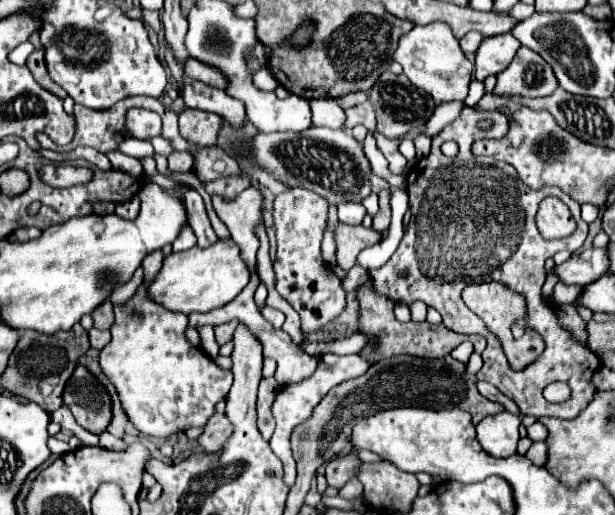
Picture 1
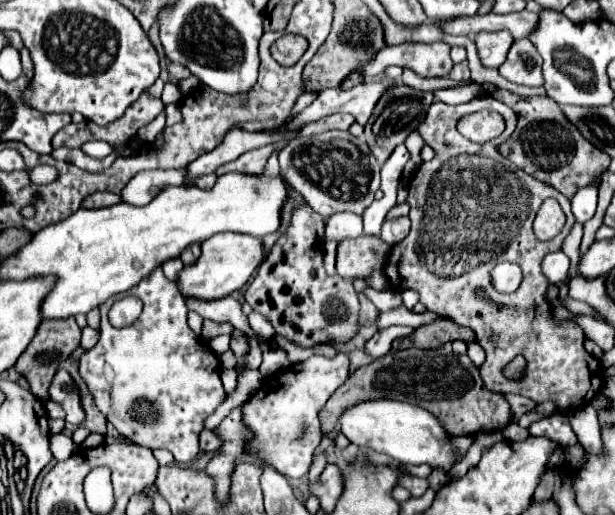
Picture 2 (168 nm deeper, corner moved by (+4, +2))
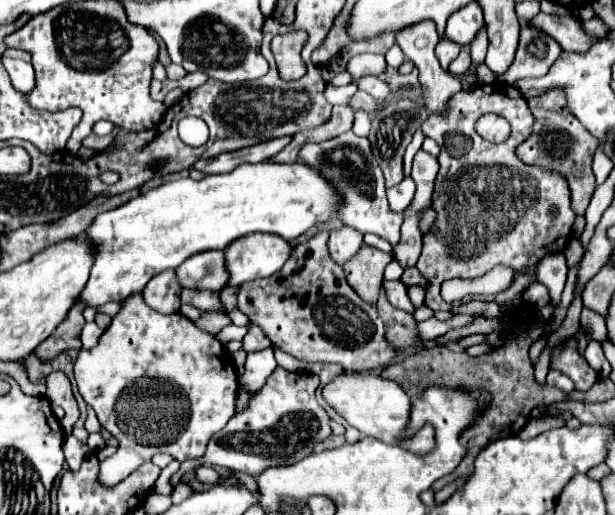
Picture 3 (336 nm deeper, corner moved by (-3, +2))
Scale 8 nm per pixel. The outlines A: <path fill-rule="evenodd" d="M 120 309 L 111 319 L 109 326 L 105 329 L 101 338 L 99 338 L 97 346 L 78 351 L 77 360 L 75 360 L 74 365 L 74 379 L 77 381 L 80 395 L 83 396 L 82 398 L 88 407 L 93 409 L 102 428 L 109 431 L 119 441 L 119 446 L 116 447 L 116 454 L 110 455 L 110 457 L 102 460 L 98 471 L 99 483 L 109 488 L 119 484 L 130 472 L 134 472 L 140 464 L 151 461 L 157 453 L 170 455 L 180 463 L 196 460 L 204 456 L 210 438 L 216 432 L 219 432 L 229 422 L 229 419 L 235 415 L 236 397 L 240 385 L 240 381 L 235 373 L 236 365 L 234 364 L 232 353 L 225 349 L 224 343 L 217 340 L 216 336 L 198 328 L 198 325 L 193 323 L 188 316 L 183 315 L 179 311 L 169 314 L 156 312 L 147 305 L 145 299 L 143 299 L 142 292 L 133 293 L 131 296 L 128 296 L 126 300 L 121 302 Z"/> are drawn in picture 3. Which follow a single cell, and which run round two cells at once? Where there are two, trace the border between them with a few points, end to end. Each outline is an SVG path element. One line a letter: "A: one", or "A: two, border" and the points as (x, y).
A: one

